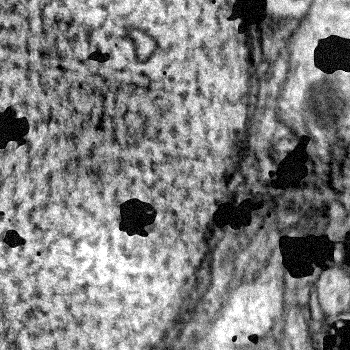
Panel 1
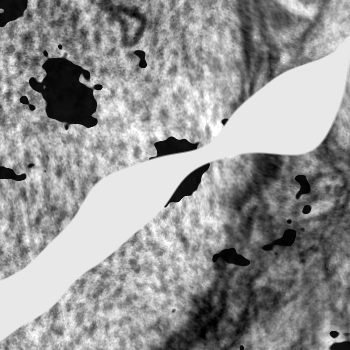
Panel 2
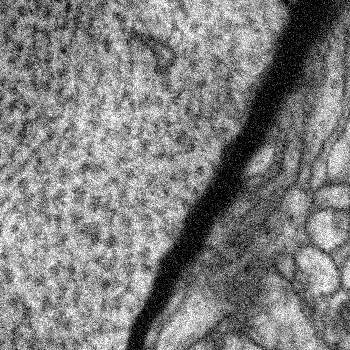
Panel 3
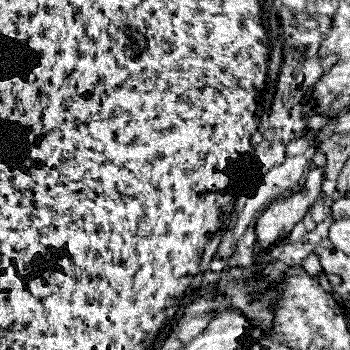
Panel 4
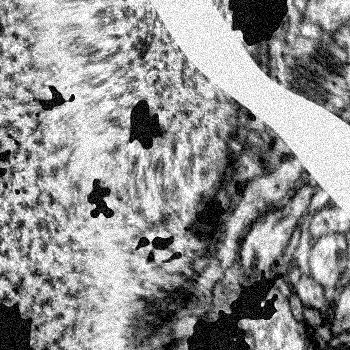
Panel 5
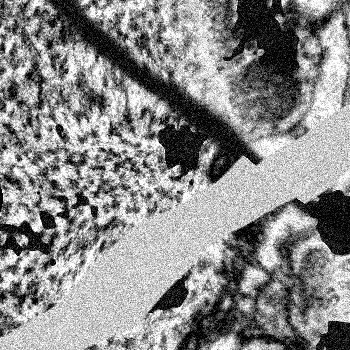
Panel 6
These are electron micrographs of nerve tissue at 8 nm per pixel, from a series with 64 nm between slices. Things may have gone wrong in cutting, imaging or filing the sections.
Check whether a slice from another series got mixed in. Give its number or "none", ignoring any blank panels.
none

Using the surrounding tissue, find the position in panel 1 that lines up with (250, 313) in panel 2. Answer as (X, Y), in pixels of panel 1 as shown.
(232, 287)

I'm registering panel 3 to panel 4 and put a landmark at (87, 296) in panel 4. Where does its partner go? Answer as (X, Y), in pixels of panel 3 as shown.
(105, 298)

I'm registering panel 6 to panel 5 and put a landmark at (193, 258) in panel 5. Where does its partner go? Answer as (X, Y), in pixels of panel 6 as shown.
(231, 255)

